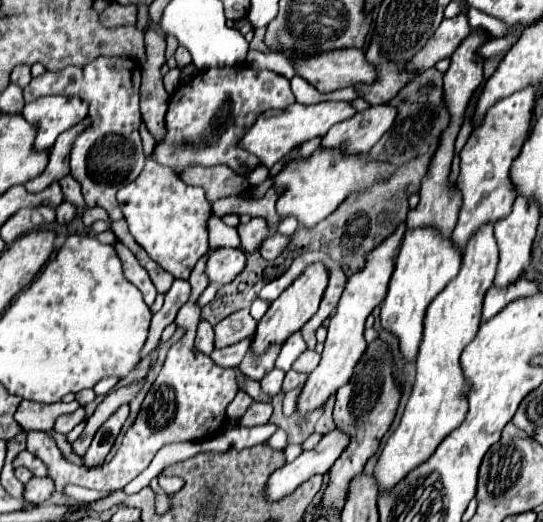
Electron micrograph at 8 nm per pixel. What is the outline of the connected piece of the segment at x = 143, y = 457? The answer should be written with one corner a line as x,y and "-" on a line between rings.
208,255
202,257
192,275
190,275
190,285
192,285
192,295
186,305
178,311
176,325
186,329
186,335
170,347
168,357
164,361
164,367
160,375
156,377
152,389
142,401
142,411
138,413
134,425
126,431
120,449
116,455
104,463
100,469
84,469
78,465
68,463
52,437
48,437
42,431
30,431
28,433
28,451
36,455
48,469
48,477
54,481
56,491
62,491
64,485
80,485
86,489
98,489
98,491
116,491
128,485
134,477
138,477
154,459
160,447
168,443
180,443
180,441
202,441
218,435
226,427
226,407
232,403
232,399
238,393
238,381
236,381
236,371
234,369
220,369
218,365
212,363
208,355
198,355
194,347
194,335
196,327
200,321
200,307
196,305
196,299
202,295
202,291
208,287
210,279
206,275
206,261

